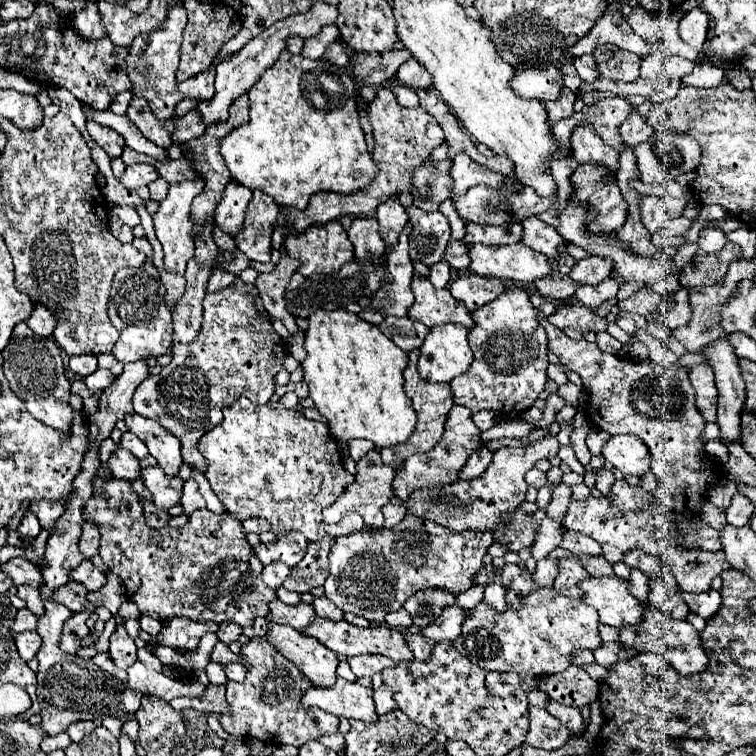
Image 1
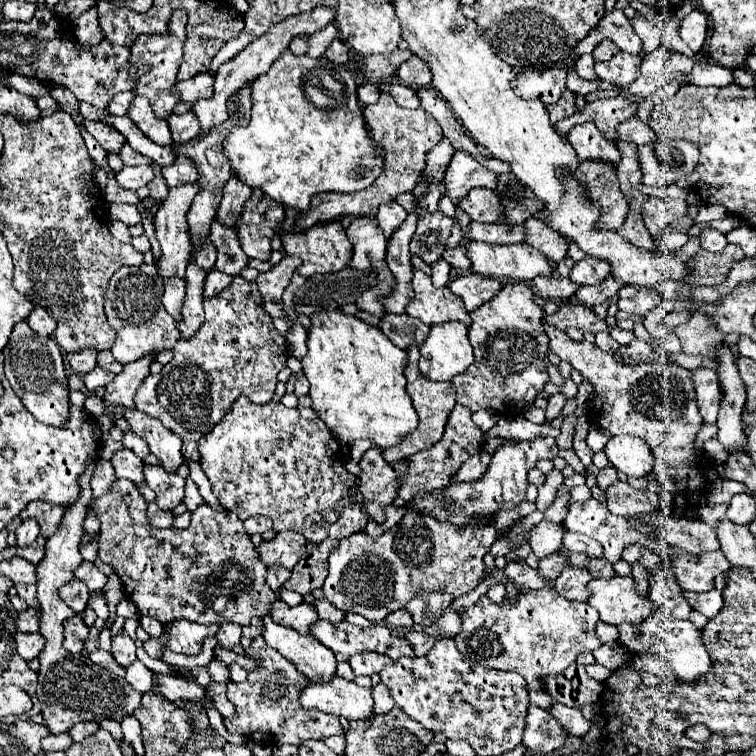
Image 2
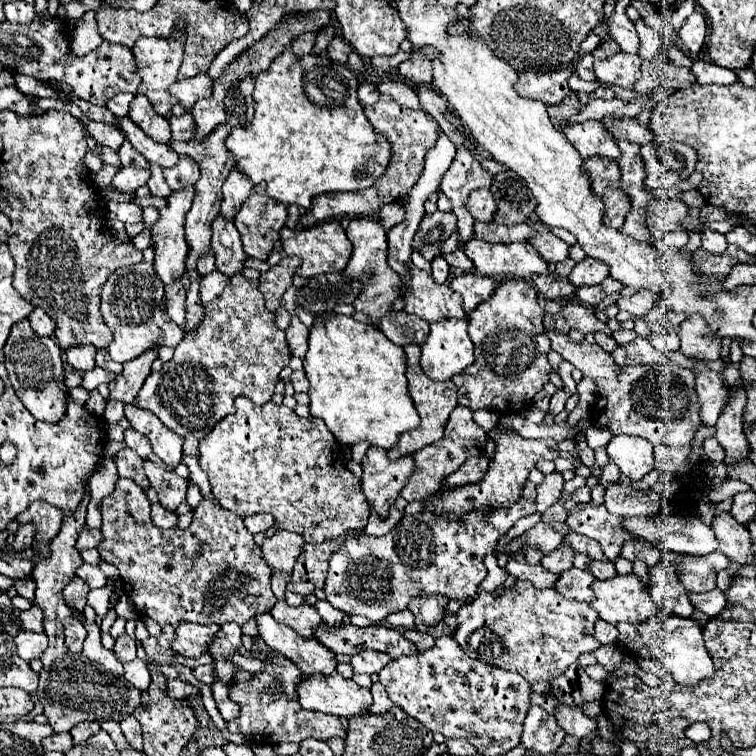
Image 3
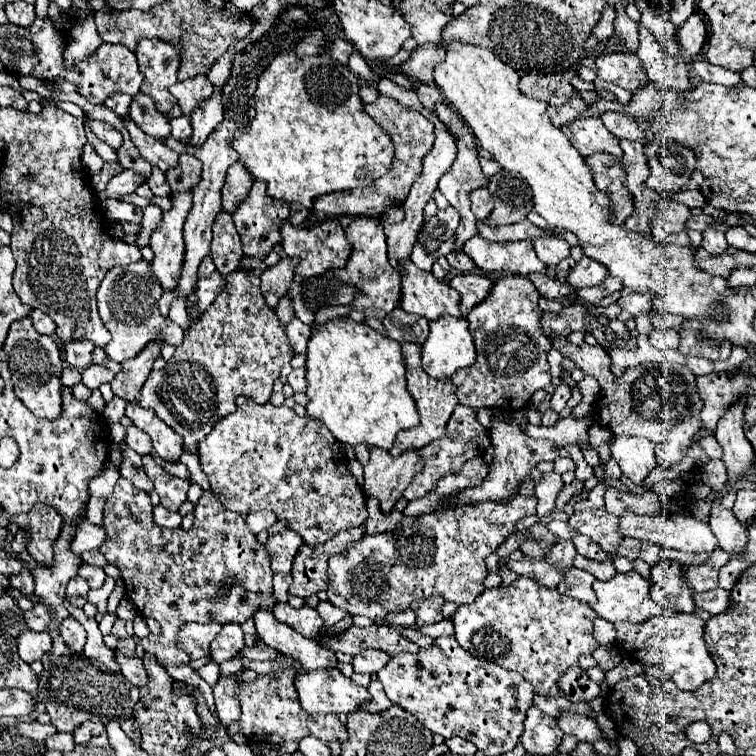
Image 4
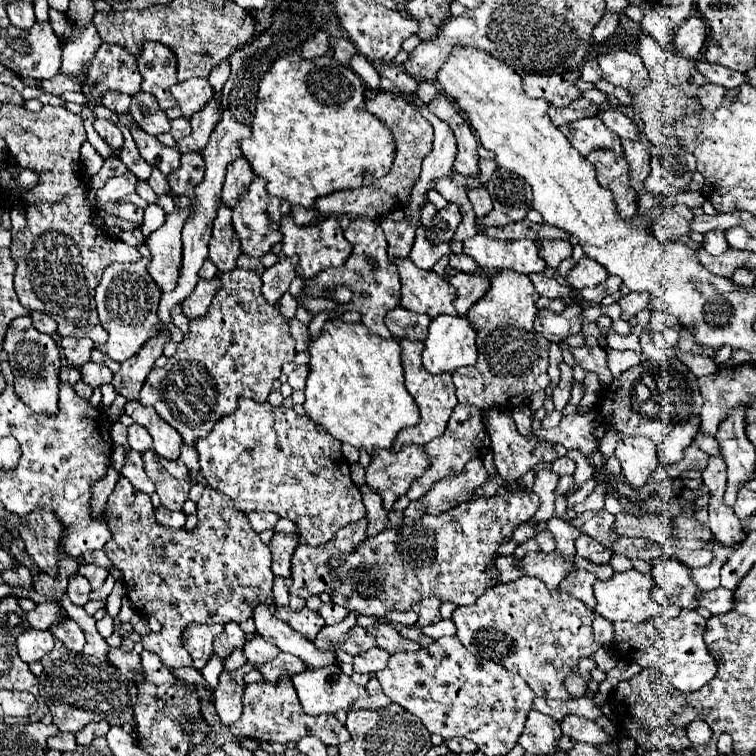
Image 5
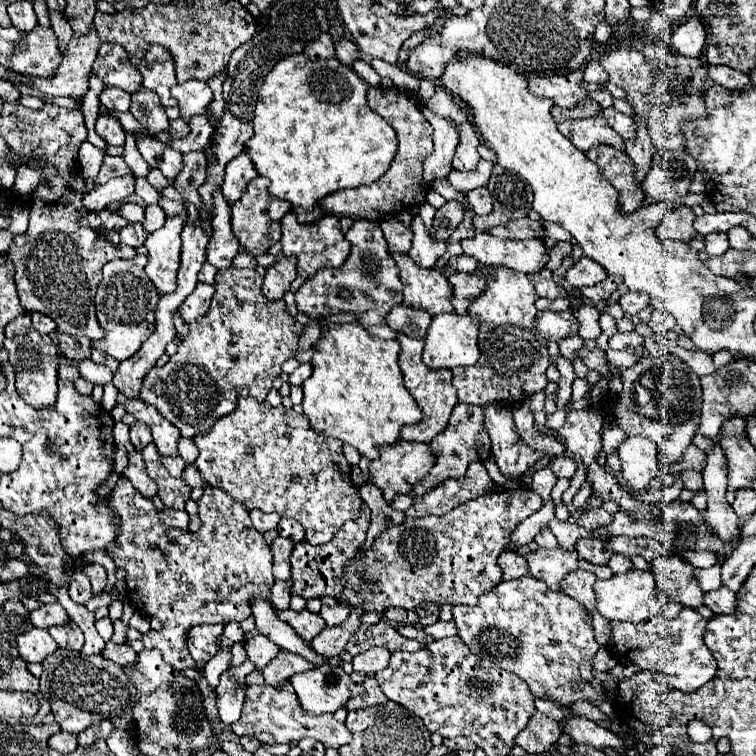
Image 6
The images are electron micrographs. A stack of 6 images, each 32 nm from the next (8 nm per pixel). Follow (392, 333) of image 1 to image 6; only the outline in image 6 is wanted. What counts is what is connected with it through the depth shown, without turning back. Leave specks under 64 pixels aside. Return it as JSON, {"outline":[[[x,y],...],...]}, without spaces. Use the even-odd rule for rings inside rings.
{"outline":[[[398,304],[388,314],[390,328],[396,332],[404,332],[412,338],[424,338],[430,322],[432,322],[432,316],[428,312],[424,312],[422,308],[406,306],[406,304]]]}

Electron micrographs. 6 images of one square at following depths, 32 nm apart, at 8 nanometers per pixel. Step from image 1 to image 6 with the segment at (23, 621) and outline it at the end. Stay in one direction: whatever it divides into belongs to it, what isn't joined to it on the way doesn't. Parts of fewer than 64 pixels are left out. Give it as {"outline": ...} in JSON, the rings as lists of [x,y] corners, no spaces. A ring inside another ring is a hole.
{"outline":[[[58,602],[44,604],[40,610],[30,612],[30,620],[36,628],[48,628],[48,626],[64,626],[70,622],[70,616],[66,608]]]}

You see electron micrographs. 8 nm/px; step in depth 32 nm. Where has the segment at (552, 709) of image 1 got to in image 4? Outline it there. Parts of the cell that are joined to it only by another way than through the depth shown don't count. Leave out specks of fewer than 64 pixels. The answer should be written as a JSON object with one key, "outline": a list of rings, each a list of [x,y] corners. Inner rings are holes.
{"outline":[[[564,712],[558,718],[558,724],[564,730],[564,734],[572,734],[576,740],[584,740],[584,742],[590,742],[590,744],[604,740],[602,730],[598,728],[598,724],[592,718],[578,716],[578,714],[572,714],[572,712]]]}

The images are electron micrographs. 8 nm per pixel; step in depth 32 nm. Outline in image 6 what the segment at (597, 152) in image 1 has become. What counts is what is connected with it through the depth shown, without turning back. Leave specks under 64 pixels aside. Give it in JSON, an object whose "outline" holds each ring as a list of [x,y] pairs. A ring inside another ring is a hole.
{"outline":[[[592,116],[592,118],[580,118],[580,120],[564,120],[558,124],[558,130],[574,142],[576,148],[588,152],[594,144],[608,144],[614,148],[624,150],[624,140],[608,128],[604,116]]]}

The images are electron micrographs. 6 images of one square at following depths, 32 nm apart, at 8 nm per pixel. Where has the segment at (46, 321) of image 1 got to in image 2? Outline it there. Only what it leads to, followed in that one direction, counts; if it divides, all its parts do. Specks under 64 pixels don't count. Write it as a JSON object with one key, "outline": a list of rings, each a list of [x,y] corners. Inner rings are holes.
{"outline":[[[36,306],[32,310],[32,314],[28,316],[28,324],[40,336],[52,336],[54,334],[54,328],[56,328],[54,318],[44,308],[40,308],[40,306]]]}

